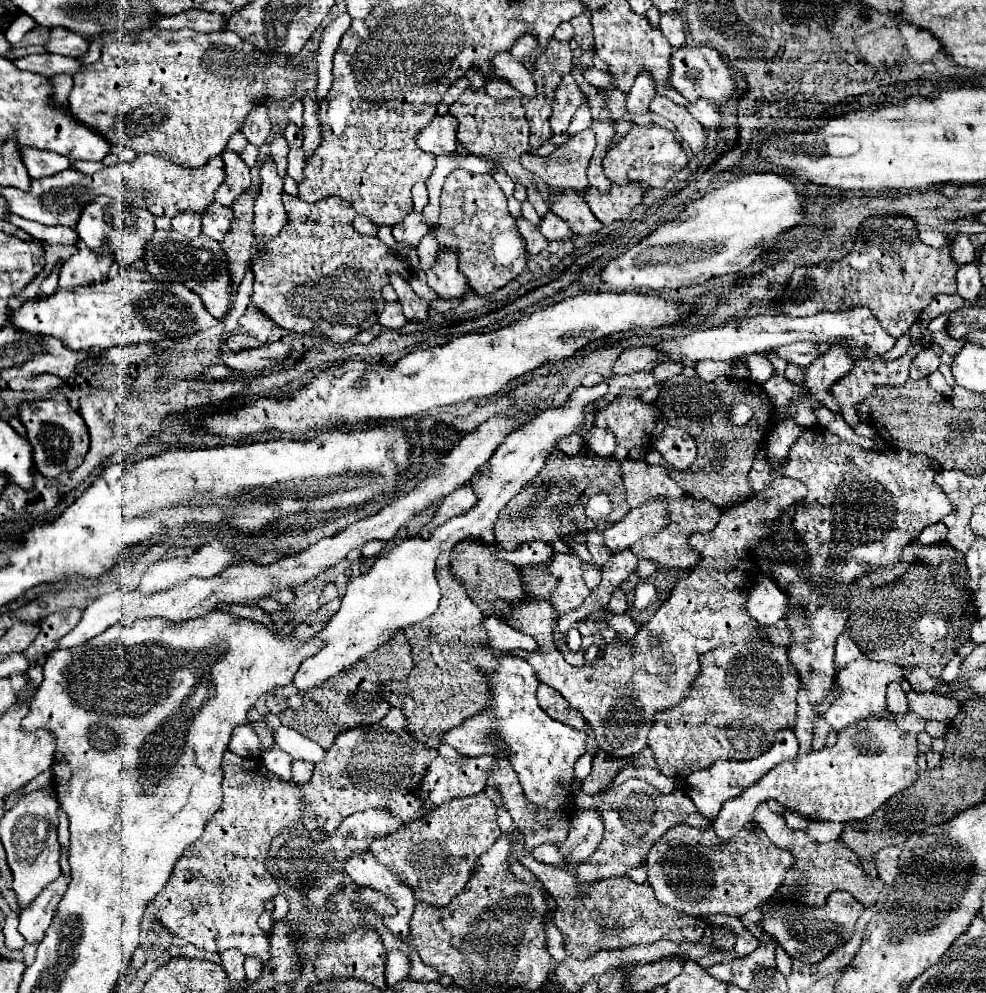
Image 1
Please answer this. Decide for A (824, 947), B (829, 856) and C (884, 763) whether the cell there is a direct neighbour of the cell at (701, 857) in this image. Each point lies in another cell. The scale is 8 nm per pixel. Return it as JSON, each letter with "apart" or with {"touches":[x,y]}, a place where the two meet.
{"A":{"touches":[766,900]},"B":{"touches":[782,848]},"C":{"touches":[733,836]}}

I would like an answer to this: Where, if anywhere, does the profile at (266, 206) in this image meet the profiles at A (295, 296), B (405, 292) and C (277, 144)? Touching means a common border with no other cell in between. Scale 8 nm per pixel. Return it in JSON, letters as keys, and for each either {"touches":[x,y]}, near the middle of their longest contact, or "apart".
{"A":{"touches":[286,216]},"B":"apart","C":{"touches":[276,166]}}

